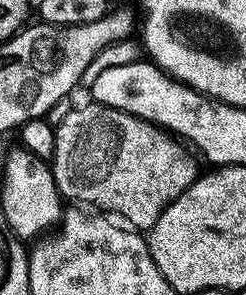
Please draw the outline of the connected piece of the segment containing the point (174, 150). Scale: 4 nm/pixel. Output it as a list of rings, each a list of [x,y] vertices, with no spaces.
[[[94,101],[88,104],[88,107],[79,107],[69,112],[55,131],[53,170],[59,194],[64,200],[71,202],[72,199],[75,202],[72,204],[110,213],[140,232],[150,232],[157,221],[161,221],[165,209],[176,203],[201,178],[200,160],[164,128],[147,123],[128,111],[109,109]]]

